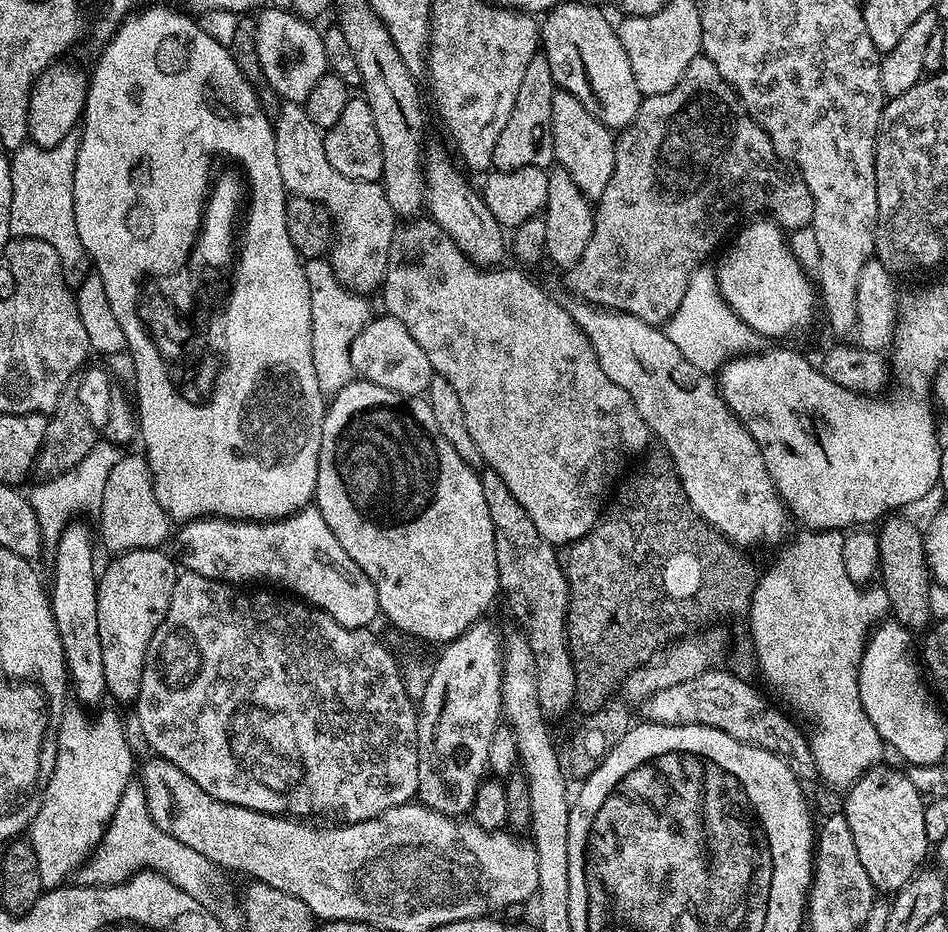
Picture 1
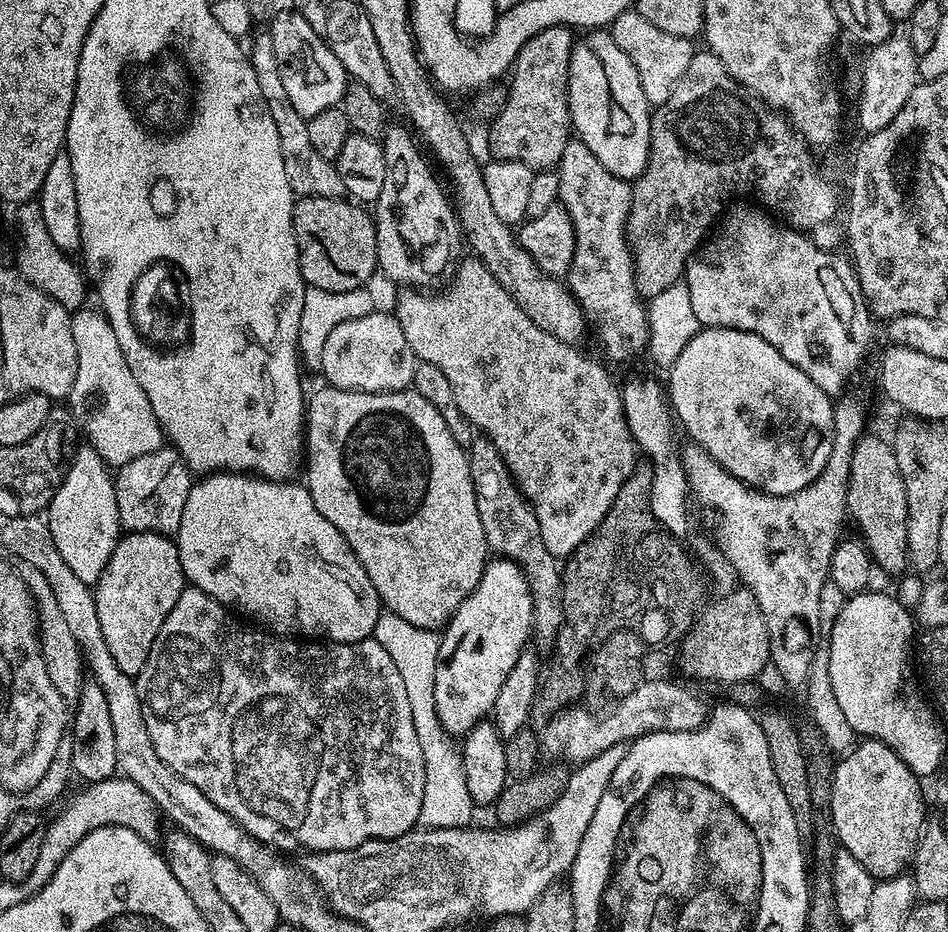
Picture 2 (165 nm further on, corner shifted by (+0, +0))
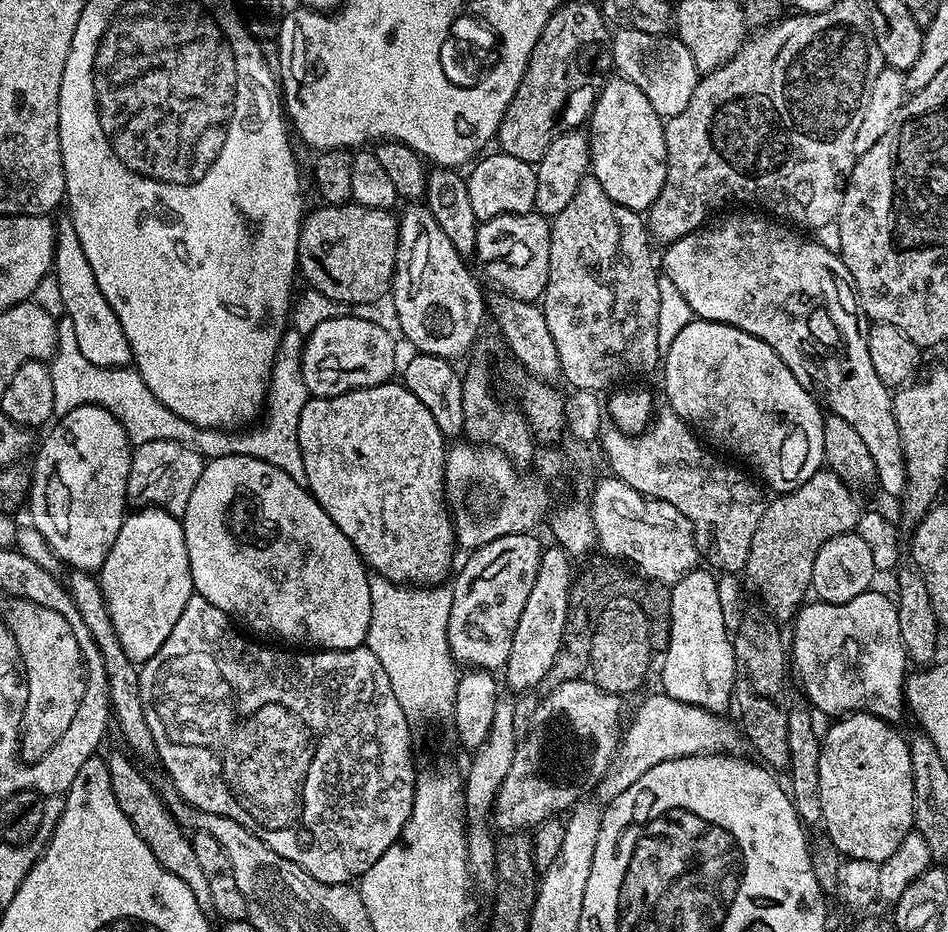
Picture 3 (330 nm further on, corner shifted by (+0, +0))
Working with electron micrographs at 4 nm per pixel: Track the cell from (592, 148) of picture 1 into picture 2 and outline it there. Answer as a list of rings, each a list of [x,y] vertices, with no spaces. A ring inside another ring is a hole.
[[[578,138],[569,139],[566,150],[562,150],[562,158],[558,165],[560,174],[559,203],[570,214],[570,222],[574,226],[574,258],[566,283],[572,296],[579,302],[584,312],[587,325],[604,350],[605,356],[614,362],[624,362],[647,349],[648,313],[645,301],[637,290],[635,261],[632,250],[628,247],[626,225],[630,206],[632,205],[632,184],[618,178],[594,158],[590,146],[586,146]]]

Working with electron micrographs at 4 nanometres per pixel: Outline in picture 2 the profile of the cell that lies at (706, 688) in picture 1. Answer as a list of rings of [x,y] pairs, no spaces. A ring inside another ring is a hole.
[[[648,678],[641,679],[634,691],[615,701],[604,717],[591,716],[580,707],[564,709],[539,729],[540,754],[545,761],[579,766],[602,754],[602,750],[610,750],[610,746],[631,742],[649,732],[692,732],[704,727],[710,716],[709,705],[704,705],[690,689],[668,680]]]

